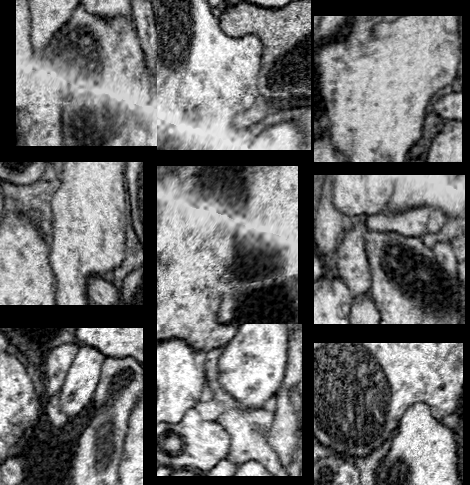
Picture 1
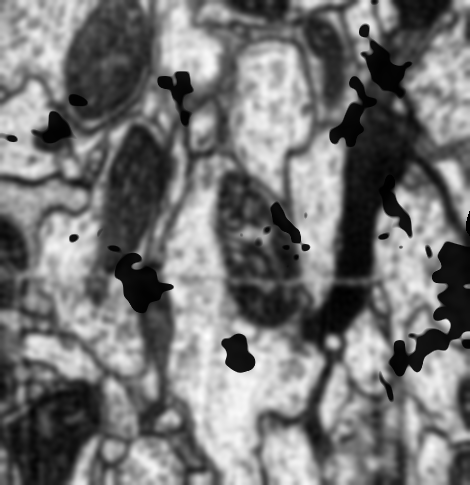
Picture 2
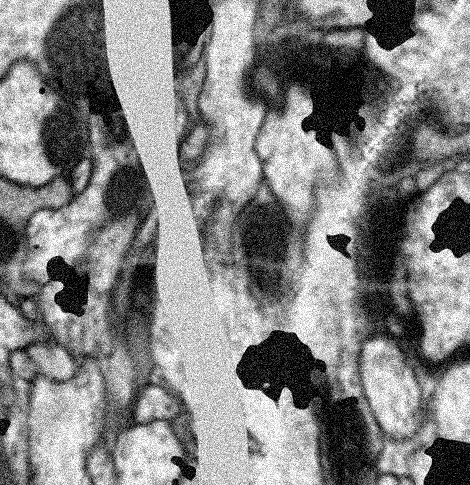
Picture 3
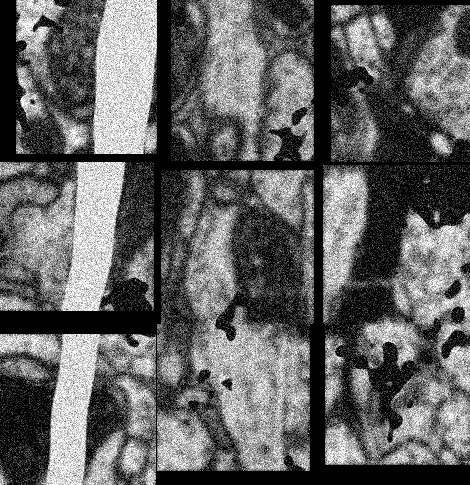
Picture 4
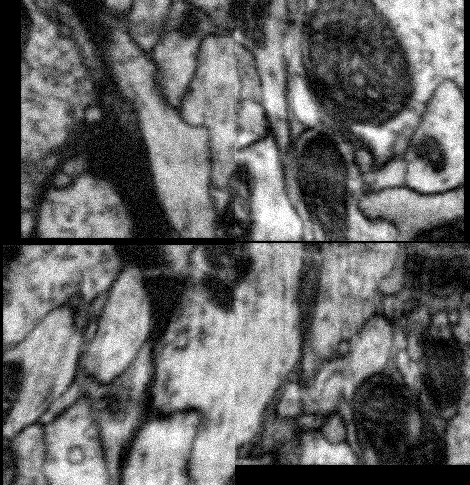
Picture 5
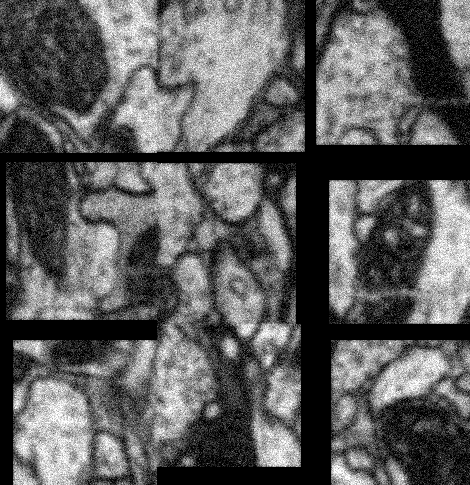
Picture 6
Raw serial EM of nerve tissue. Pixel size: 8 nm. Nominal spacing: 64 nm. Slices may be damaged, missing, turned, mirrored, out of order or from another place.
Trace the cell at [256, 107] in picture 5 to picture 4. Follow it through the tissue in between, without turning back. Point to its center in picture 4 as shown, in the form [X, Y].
[223, 147]

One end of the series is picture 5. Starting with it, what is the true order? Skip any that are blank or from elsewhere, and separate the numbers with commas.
5, 6, 2, 4, 1, 3

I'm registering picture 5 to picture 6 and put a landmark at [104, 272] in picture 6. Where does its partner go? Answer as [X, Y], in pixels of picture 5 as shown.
[387, 248]

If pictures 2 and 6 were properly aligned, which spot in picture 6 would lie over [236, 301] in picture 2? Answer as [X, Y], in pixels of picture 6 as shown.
[413, 312]

